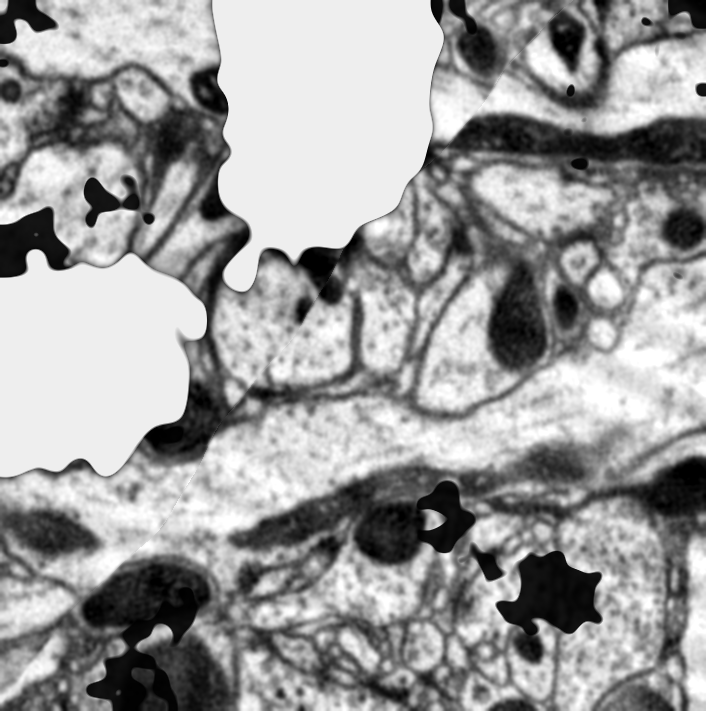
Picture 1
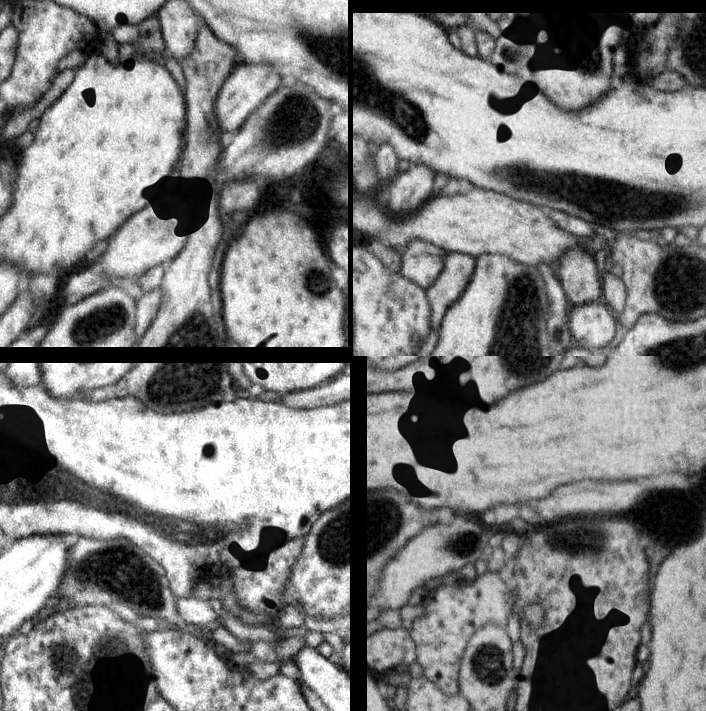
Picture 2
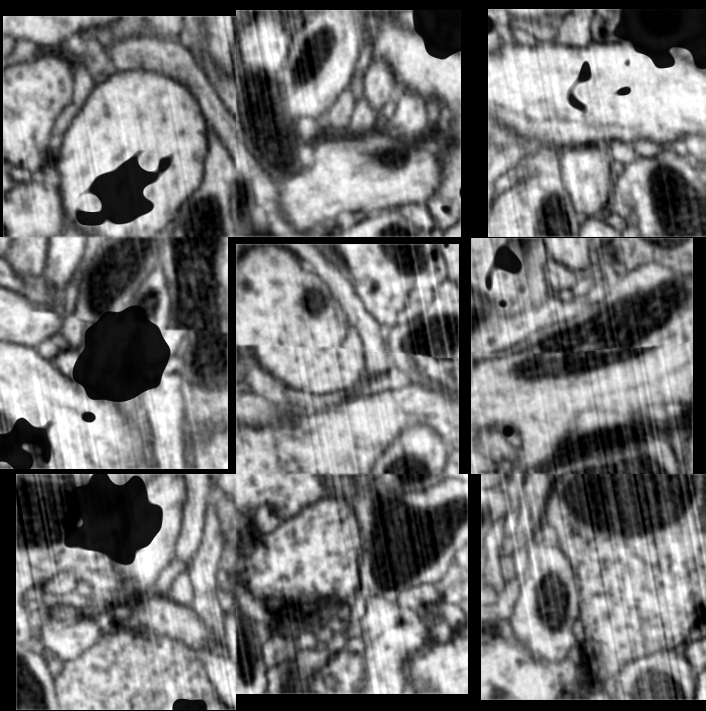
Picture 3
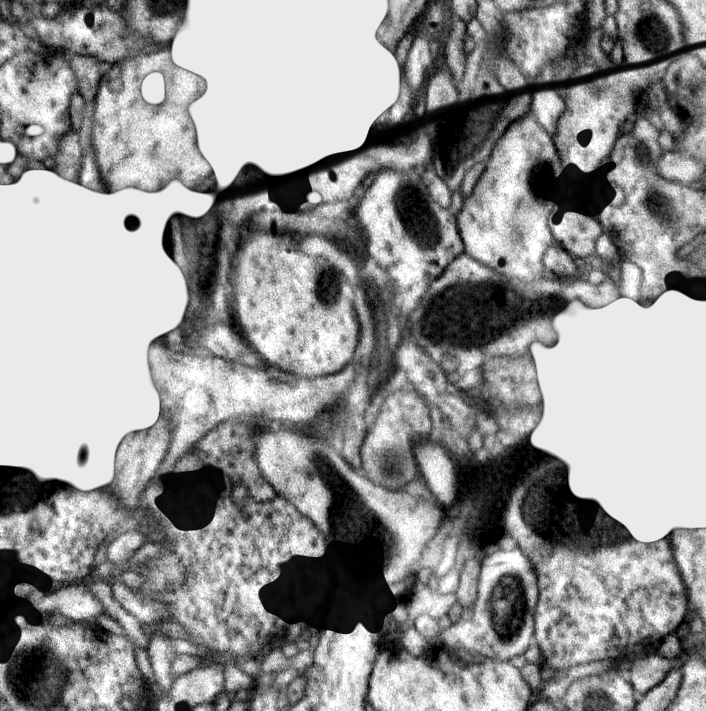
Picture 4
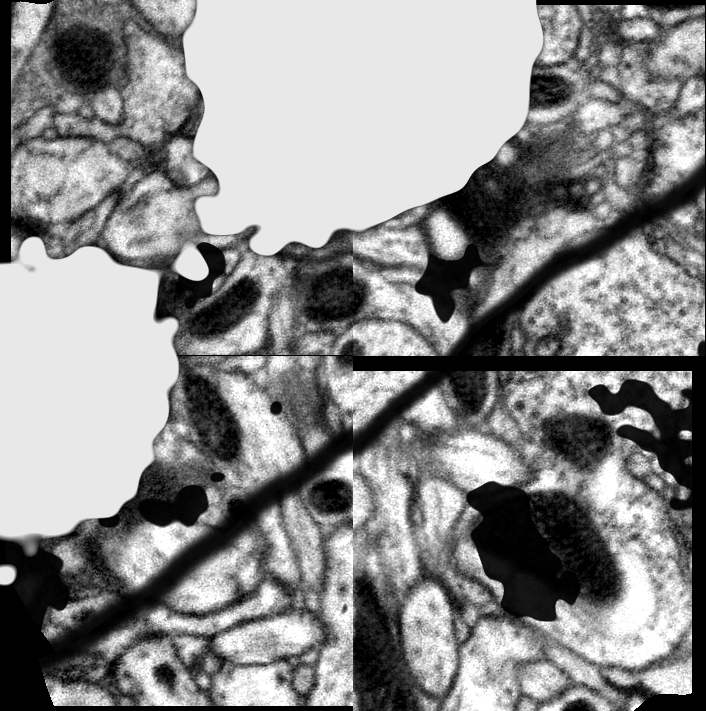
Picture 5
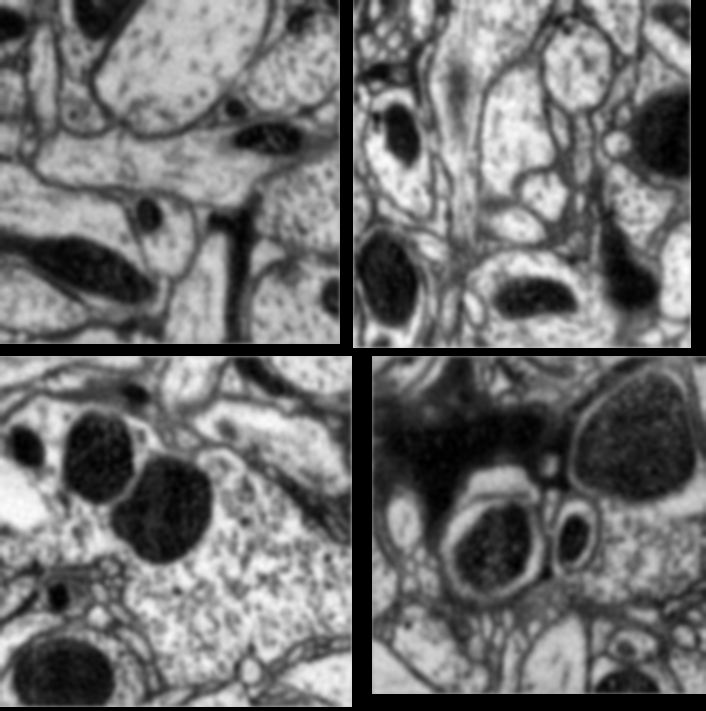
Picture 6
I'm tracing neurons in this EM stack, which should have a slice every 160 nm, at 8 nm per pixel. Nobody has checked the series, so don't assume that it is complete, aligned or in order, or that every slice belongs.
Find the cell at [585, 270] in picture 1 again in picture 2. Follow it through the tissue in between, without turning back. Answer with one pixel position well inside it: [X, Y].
[578, 275]

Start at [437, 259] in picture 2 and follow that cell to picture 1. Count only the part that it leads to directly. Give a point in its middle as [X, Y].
[437, 224]

